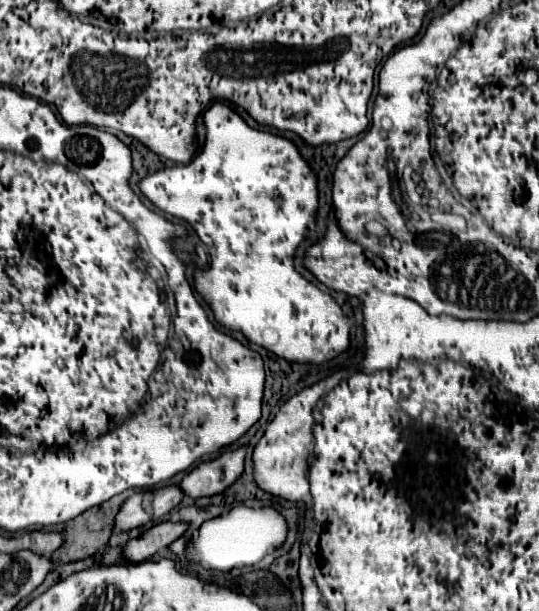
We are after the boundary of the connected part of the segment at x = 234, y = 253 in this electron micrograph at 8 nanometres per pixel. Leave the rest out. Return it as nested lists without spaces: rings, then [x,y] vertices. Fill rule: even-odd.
[[[216,101],[202,117],[206,141],[198,155],[186,165],[166,167],[146,175],[138,187],[160,211],[186,221],[198,239],[210,251],[210,263],[194,269],[194,287],[210,305],[218,325],[240,331],[250,343],[256,343],[288,363],[326,363],[350,349],[350,317],[338,301],[314,283],[304,279],[294,267],[298,245],[316,227],[318,213],[318,177],[298,147],[266,129],[250,127],[232,107]]]

